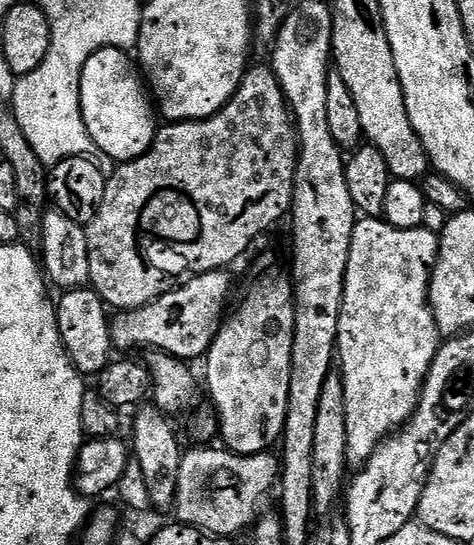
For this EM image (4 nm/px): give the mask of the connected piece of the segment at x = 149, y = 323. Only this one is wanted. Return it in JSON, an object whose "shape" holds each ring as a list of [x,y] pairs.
{"shape":[[[201,270],[178,283],[173,291],[163,293],[151,304],[118,311],[109,326],[114,349],[149,349],[178,356],[186,362],[200,361],[216,338],[217,330],[226,315],[224,312],[225,303],[229,300],[229,274],[225,270]]]}

